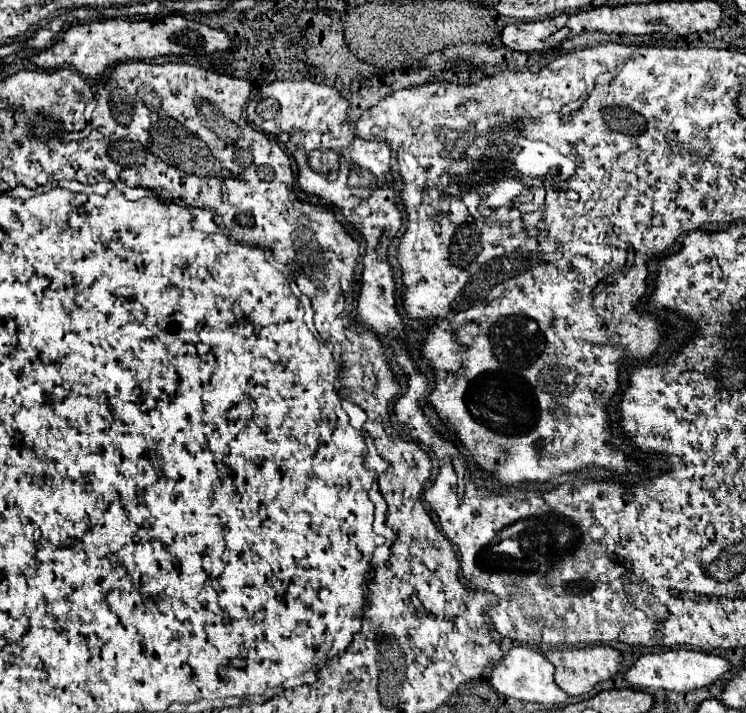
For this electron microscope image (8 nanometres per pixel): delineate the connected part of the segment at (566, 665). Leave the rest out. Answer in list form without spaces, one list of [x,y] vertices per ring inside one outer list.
[[[594,645],[594,647],[572,647],[572,649],[560,647],[554,651],[548,651],[546,659],[556,667],[554,681],[562,691],[566,691],[568,695],[584,695],[584,693],[590,693],[594,685],[598,685],[600,681],[606,681],[618,673],[622,655],[612,647]]]

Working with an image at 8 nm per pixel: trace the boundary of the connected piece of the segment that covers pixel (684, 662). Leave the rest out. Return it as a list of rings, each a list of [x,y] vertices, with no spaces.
[[[672,649],[668,653],[652,653],[642,655],[628,667],[624,673],[624,681],[632,687],[648,687],[648,689],[668,689],[668,691],[694,691],[702,689],[716,679],[720,679],[730,669],[730,663],[718,655],[702,653],[694,649]]]

